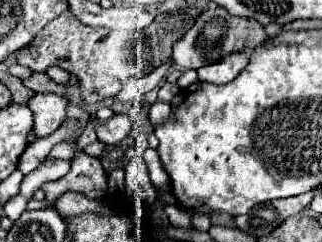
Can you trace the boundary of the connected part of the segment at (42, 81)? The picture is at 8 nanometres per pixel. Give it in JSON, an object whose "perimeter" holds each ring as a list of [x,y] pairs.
{"perimeter":[[[32,73],[28,79],[24,79],[24,85],[30,87],[34,93],[54,91],[54,93],[66,95],[66,91],[68,91],[68,85],[56,85],[46,73]]]}

